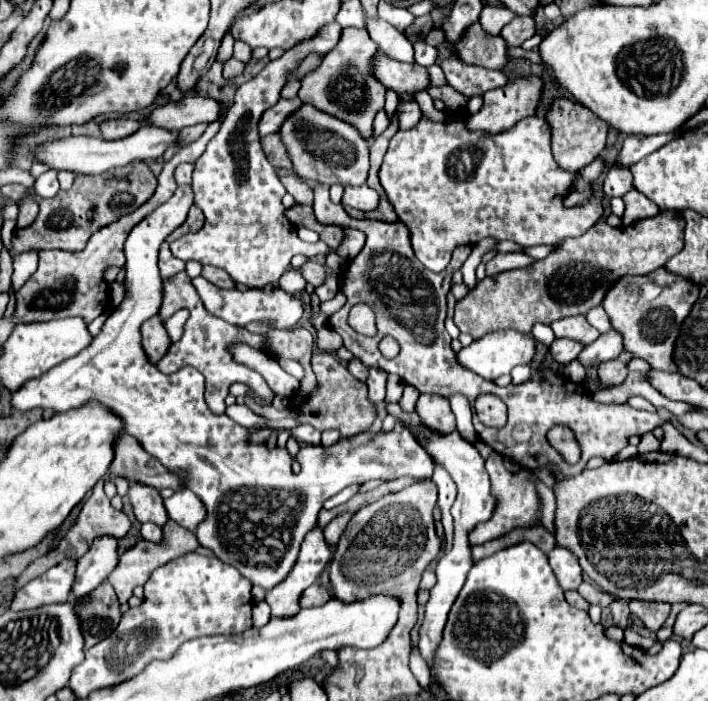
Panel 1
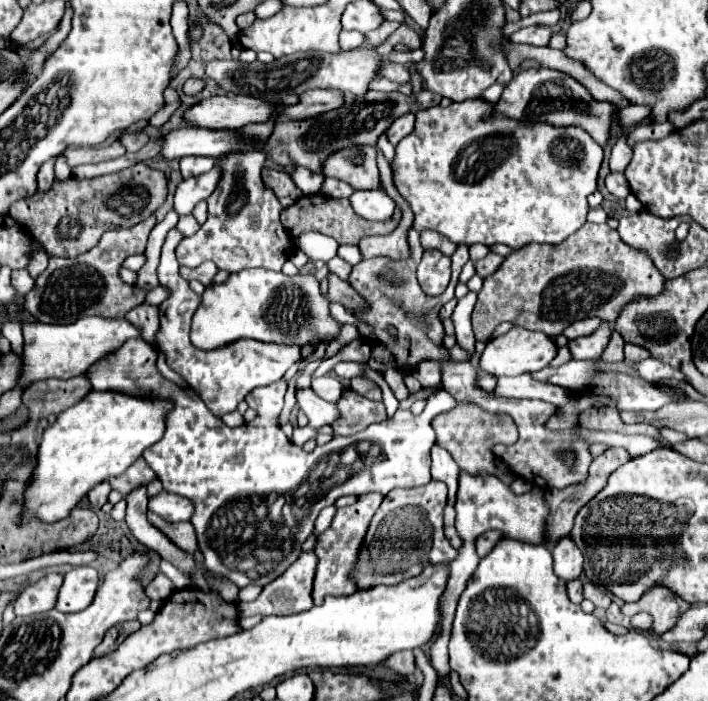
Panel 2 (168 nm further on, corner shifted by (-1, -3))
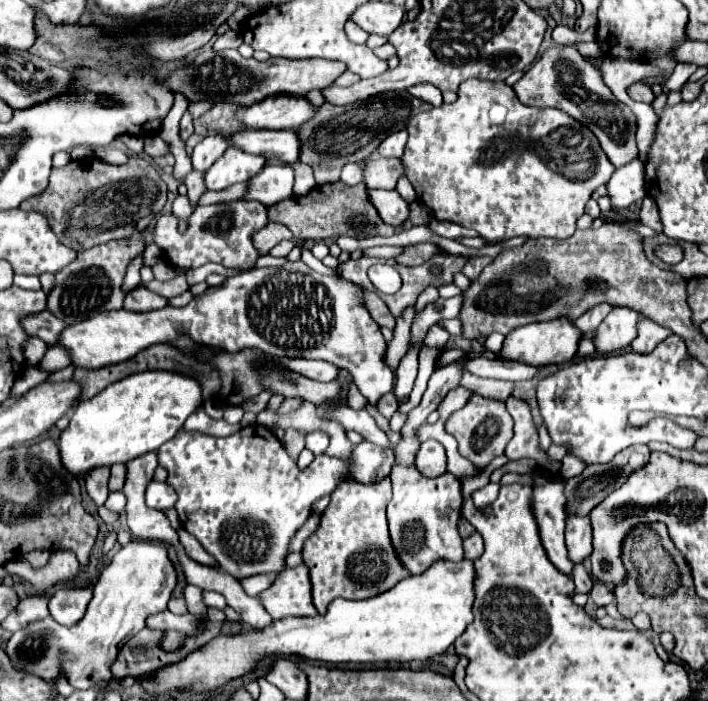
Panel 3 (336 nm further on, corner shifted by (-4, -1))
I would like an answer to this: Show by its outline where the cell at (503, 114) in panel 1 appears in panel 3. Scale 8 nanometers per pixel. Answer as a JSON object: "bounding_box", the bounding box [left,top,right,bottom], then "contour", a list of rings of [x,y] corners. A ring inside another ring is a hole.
{"bounding_box":[513,47,639,167],"contour":[[[549,47],[539,57],[539,61],[529,71],[525,71],[525,75],[513,85],[513,89],[517,97],[521,97],[521,103],[535,107],[557,107],[573,119],[581,121],[585,127],[589,127],[597,135],[603,151],[615,167],[623,167],[639,157],[635,141],[637,117],[625,103],[621,103],[611,93],[611,89],[603,83],[599,69],[575,47]]]}

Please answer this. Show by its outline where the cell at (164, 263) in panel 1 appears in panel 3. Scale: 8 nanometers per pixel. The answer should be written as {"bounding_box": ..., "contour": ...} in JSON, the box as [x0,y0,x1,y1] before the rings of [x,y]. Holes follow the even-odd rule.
{"bounding_box":[185,171,205,203],"contour":[[[191,171],[187,177],[185,177],[185,185],[187,185],[187,189],[189,189],[189,199],[195,203],[195,201],[199,201],[199,197],[205,193],[205,171]]]}

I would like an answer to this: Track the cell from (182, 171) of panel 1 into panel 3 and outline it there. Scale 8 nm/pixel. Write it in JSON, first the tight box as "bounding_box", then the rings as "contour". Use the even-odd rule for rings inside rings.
{"bounding_box":[193,133,229,171],"contour":[[[213,133],[205,137],[195,149],[193,149],[193,169],[207,171],[225,151],[229,149],[229,141],[223,133]]]}

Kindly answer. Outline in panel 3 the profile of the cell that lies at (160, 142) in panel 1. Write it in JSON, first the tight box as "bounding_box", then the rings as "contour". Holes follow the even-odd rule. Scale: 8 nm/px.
{"bounding_box":[231,129,301,163],"contour":[[[247,129],[243,133],[235,133],[231,143],[237,147],[245,147],[249,153],[263,155],[267,161],[275,163],[293,163],[299,161],[301,155],[301,141],[297,129],[289,131],[253,131]]]}

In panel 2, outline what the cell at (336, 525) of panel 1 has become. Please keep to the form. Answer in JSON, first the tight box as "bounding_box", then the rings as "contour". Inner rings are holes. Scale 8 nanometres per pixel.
{"bounding_box":[314,493,382,605],"contour":[[[366,493],[362,495],[354,505],[350,507],[342,507],[336,511],[332,525],[318,535],[318,543],[314,547],[314,553],[318,555],[318,571],[316,571],[316,579],[314,579],[314,605],[322,605],[324,597],[334,595],[350,595],[356,591],[356,585],[348,579],[348,573],[358,557],[358,549],[362,543],[362,537],[366,533],[366,525],[370,523],[370,517],[376,513],[378,505],[382,503],[382,493]]]}

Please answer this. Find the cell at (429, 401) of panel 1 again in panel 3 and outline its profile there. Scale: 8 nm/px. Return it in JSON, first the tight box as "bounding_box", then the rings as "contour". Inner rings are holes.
{"bounding_box":[445,395,513,469],"contour":[[[471,395],[467,405],[449,417],[445,427],[447,433],[451,433],[457,439],[459,453],[481,469],[485,469],[493,457],[503,455],[507,443],[513,437],[513,419],[505,407],[505,401],[497,401],[481,395]]]}

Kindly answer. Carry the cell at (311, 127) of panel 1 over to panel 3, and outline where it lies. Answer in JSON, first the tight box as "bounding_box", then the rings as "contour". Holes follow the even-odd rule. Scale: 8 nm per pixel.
{"bounding_box":[365,159,405,189],"contour":[[[369,159],[365,169],[365,185],[369,189],[395,189],[399,177],[405,175],[401,159]]]}

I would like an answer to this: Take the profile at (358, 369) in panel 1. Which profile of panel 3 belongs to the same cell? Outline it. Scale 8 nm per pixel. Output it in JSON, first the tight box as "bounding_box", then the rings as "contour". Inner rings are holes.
{"bounding_box":[377,393,399,419],"contour":[[[393,393],[383,395],[383,397],[381,397],[381,403],[377,403],[377,409],[379,409],[379,413],[381,413],[383,417],[391,419],[393,413],[399,409],[399,401],[397,401],[397,397],[395,397]]]}

